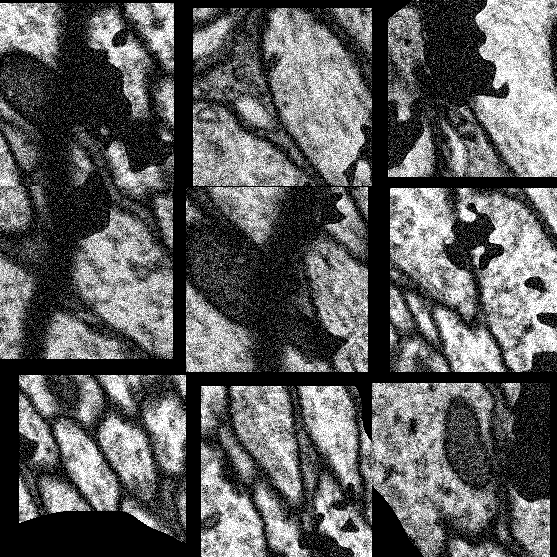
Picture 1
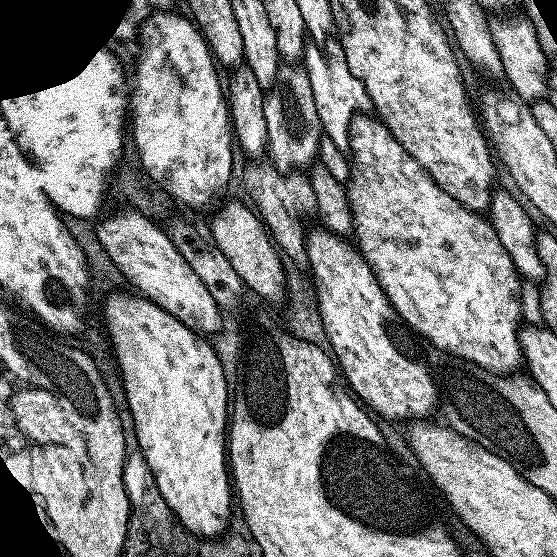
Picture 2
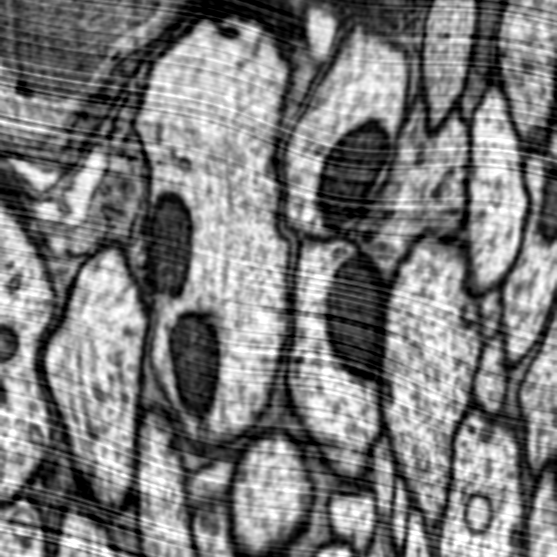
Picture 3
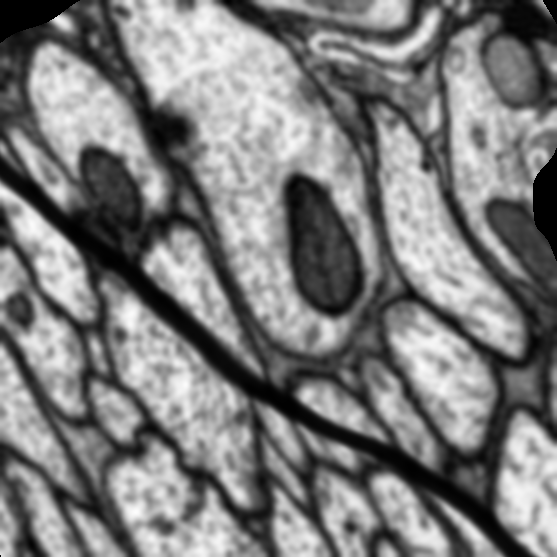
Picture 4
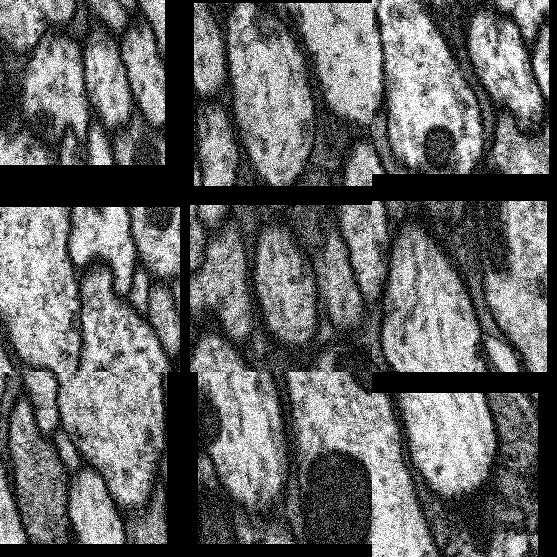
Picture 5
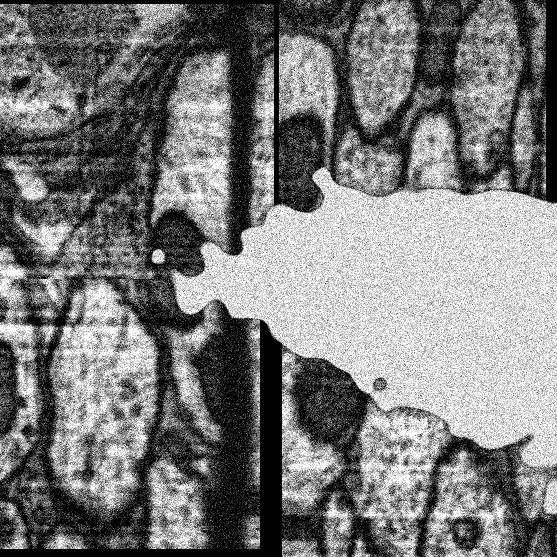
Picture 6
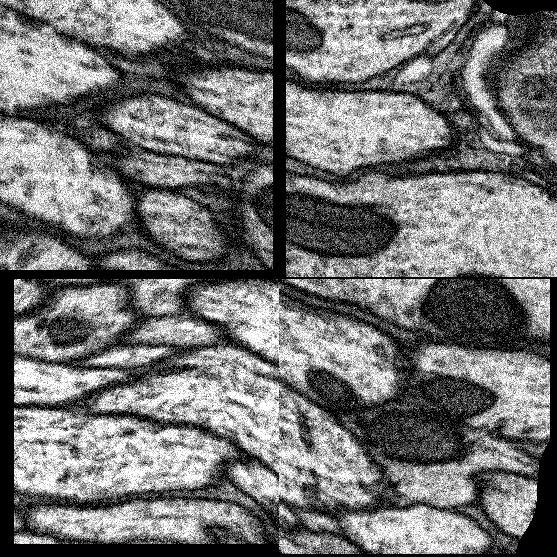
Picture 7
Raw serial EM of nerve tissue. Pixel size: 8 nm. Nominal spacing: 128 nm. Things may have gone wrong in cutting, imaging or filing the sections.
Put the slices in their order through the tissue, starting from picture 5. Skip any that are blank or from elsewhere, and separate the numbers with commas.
5, 2, 1, 7, 4, 3, 6

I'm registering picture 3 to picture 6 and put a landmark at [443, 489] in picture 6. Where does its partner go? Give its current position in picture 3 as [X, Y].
[459, 472]

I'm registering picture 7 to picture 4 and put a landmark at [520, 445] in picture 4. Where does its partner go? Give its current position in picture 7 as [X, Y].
[56, 59]

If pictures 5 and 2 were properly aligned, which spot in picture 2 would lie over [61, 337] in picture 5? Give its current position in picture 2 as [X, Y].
[460, 185]

